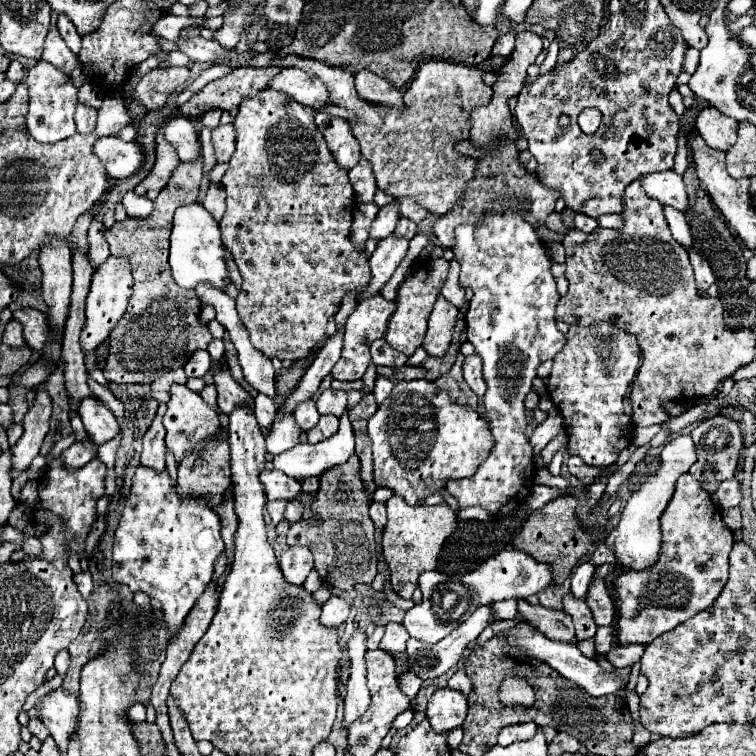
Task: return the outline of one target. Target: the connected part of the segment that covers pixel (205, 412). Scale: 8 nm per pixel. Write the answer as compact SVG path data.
M172 384L172 390L170 390L170 402L168 402L168 410L164 414L164 428L166 428L166 446L174 452L176 460L182 460L184 452L194 448L196 442L206 442L210 440L216 432L218 432L218 412L208 408L202 398L188 390L186 386L180 386L180 384Z

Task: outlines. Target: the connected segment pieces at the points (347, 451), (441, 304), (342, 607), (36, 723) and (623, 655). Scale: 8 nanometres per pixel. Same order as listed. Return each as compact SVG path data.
M344 412L340 418L340 430L334 436L330 436L328 440L318 442L318 444L296 444L296 448L290 448L288 452L282 452L280 456L276 456L276 460L272 460L272 464L276 470L282 470L286 476L304 480L310 476L320 476L324 470L344 464L352 454L354 454L354 432L352 432L352 424L348 420L348 412Z
M442 294L436 298L434 310L428 318L428 332L424 338L422 348L428 352L428 356L444 356L450 342L452 342L452 328L456 322L458 308L450 304Z
M332 596L324 606L322 606L322 614L320 614L320 622L326 628L338 628L340 624L346 622L350 614L350 606L346 600L342 600L340 596Z
M32 718L32 720L28 722L28 730L30 730L38 740L48 738L48 730L46 730L46 726L42 724L42 720L40 720L40 718Z
M614 644L610 648L610 652L606 654L596 654L596 658L606 658L614 668L622 668L622 666L632 666L634 662L638 662L644 654L644 646L642 644Z

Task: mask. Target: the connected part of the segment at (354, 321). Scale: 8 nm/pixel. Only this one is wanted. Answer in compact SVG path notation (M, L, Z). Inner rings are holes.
M376 294L376 296L372 296L372 298L364 300L364 302L358 302L356 310L346 320L346 334L344 334L342 356L336 362L336 366L332 368L332 378L336 378L336 380L360 380L362 378L362 374L366 372L366 368L370 364L370 344L376 338L384 336L388 320L390 320L394 308L396 308L394 302L384 300L380 294Z

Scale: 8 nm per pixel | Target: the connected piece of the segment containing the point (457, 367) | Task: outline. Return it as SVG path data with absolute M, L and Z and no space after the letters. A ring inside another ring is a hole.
M458 354L458 358L456 358L454 366L450 368L450 372L444 374L444 376L440 376L440 378L436 380L436 386L448 390L450 396L452 396L452 400L456 400L456 402L460 402L460 404L468 404L468 406L472 406L472 408L476 410L478 396L470 390L470 386L468 386L466 380L462 378L462 360L464 360L464 356Z

